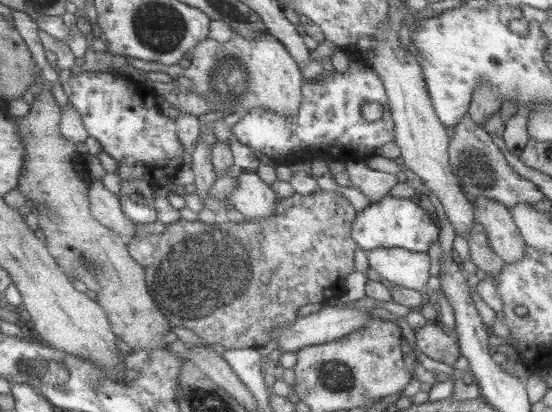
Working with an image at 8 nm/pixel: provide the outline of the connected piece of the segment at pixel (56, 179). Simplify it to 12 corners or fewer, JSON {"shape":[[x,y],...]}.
{"shape":[[48,87],[16,117],[17,190],[47,247],[133,350],[174,326],[129,251],[92,214],[85,155]]}

